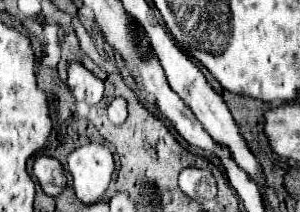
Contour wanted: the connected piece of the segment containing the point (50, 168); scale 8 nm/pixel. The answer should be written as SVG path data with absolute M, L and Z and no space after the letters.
M38 156L32 168L34 176L38 178L42 190L48 196L58 196L66 188L66 174L62 164L52 156Z

